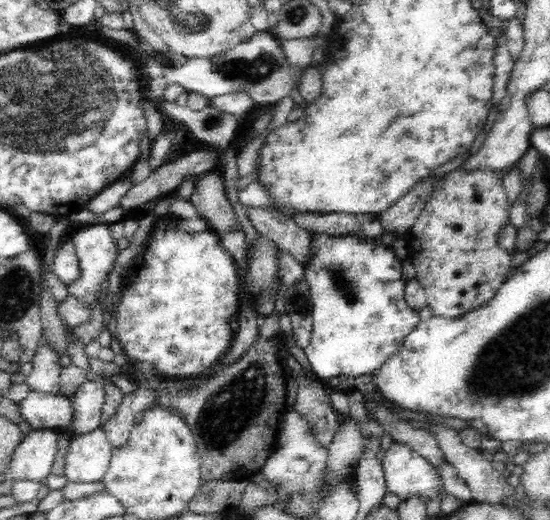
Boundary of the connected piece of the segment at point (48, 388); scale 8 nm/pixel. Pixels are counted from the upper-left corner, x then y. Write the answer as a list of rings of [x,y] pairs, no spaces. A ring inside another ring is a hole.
[[[44,333],[38,345],[37,356],[32,360],[34,368],[25,380],[30,390],[50,395],[62,394],[60,388],[60,357],[50,344],[44,342]]]

